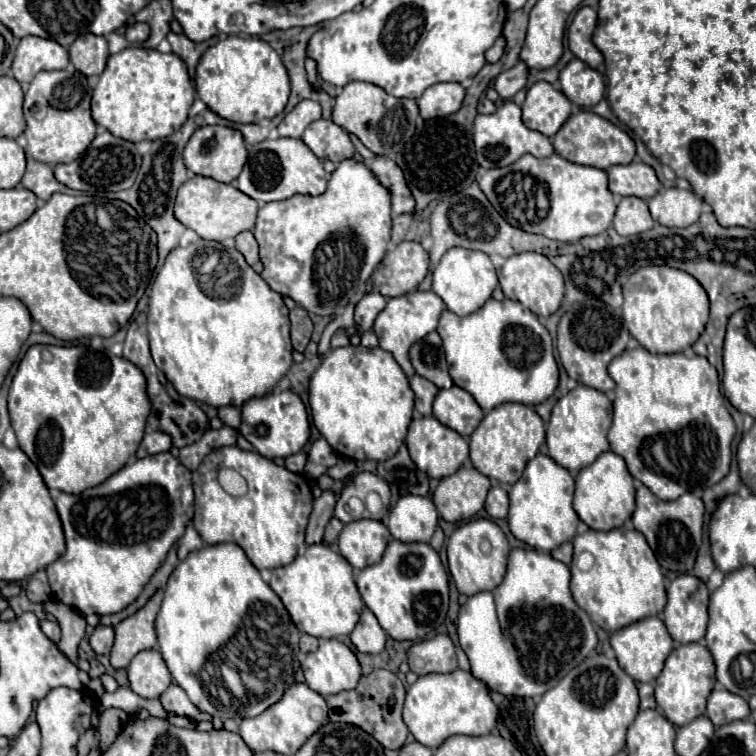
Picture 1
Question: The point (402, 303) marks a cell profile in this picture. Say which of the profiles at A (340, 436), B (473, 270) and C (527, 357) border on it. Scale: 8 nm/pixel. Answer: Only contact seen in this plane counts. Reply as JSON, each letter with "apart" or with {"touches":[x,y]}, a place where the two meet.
{"A":{"touches":[395,361]},"B":{"touches":[439,297]},"C":{"touches":[439,319]}}

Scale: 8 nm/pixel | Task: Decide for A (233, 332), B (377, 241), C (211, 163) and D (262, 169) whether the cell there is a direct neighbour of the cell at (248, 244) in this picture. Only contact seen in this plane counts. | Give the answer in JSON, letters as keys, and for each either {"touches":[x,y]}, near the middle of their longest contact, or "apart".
{"A":{"touches":[245,260]},"B":{"touches":[258,251]},"C":"apart","D":"apart"}

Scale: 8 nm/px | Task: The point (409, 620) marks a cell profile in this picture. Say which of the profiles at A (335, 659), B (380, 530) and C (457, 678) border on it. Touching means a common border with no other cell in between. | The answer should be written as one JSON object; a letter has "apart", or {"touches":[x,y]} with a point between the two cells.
{"A":"apart","B":{"touches":[379,559]},"C":"apart"}

